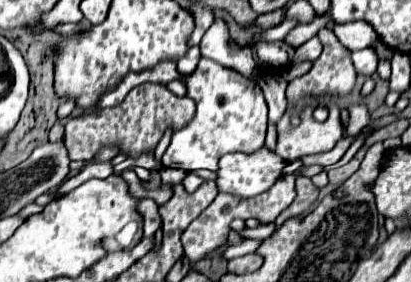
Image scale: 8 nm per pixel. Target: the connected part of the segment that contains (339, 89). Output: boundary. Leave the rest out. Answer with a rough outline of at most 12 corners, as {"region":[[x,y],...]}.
{"region":[[330,28],[312,70],[288,84],[286,96],[348,94],[356,82],[350,50]]}

